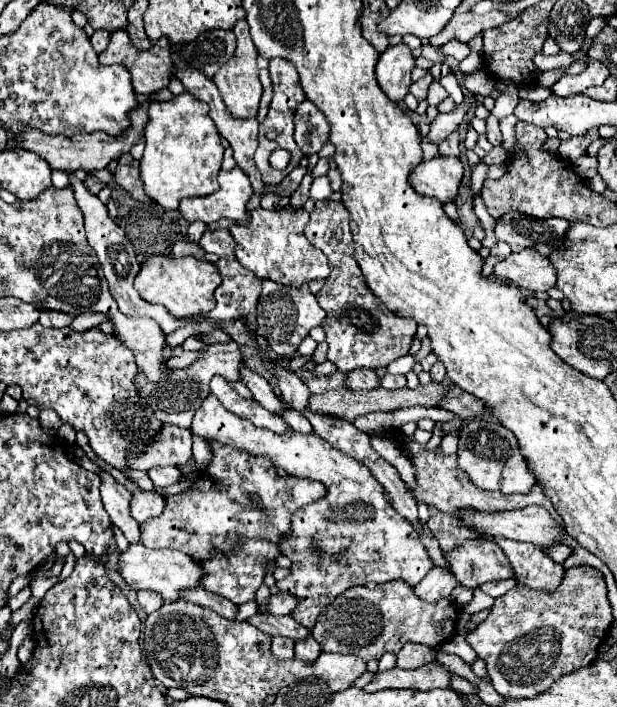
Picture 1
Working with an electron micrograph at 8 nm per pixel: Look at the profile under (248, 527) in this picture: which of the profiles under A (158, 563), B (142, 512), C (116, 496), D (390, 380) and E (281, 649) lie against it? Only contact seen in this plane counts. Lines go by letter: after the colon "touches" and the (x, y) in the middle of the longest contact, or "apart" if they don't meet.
A: touches (169, 548)
B: touches (157, 514)
C: touches (139, 532)
D: apart
E: apart

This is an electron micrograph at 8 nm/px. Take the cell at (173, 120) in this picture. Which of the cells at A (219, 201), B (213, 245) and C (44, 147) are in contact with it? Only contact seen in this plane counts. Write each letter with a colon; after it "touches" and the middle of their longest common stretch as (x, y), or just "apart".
A: touches (202, 195)
B: apart
C: touches (147, 118)

